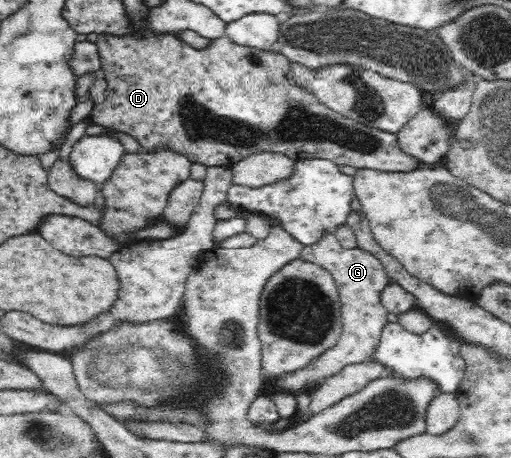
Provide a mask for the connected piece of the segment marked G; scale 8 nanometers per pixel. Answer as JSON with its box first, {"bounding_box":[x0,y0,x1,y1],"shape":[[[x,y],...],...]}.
{"bounding_box":[271,234,389,394],"shape":[[[324,234],[320,237],[320,241],[303,247],[300,259],[314,263],[332,274],[339,293],[343,329],[336,345],[332,345],[331,349],[312,359],[306,367],[296,369],[293,373],[273,377],[271,391],[286,390],[294,394],[302,391],[310,392],[344,366],[367,361],[372,357],[384,327],[389,323],[388,310],[380,299],[380,292],[388,285],[389,275],[382,263],[372,254],[358,247],[346,249],[340,246],[335,234]]]}

